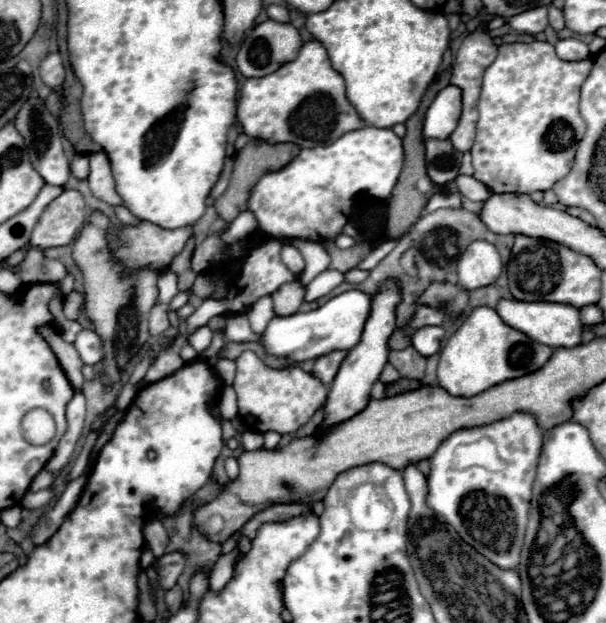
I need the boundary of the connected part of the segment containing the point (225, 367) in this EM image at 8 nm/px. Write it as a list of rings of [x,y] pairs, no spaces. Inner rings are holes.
[[[227,358],[219,360],[215,364],[215,370],[219,372],[219,376],[223,378],[225,384],[231,384],[233,382],[233,376],[235,376],[235,362],[233,360],[227,360]]]

